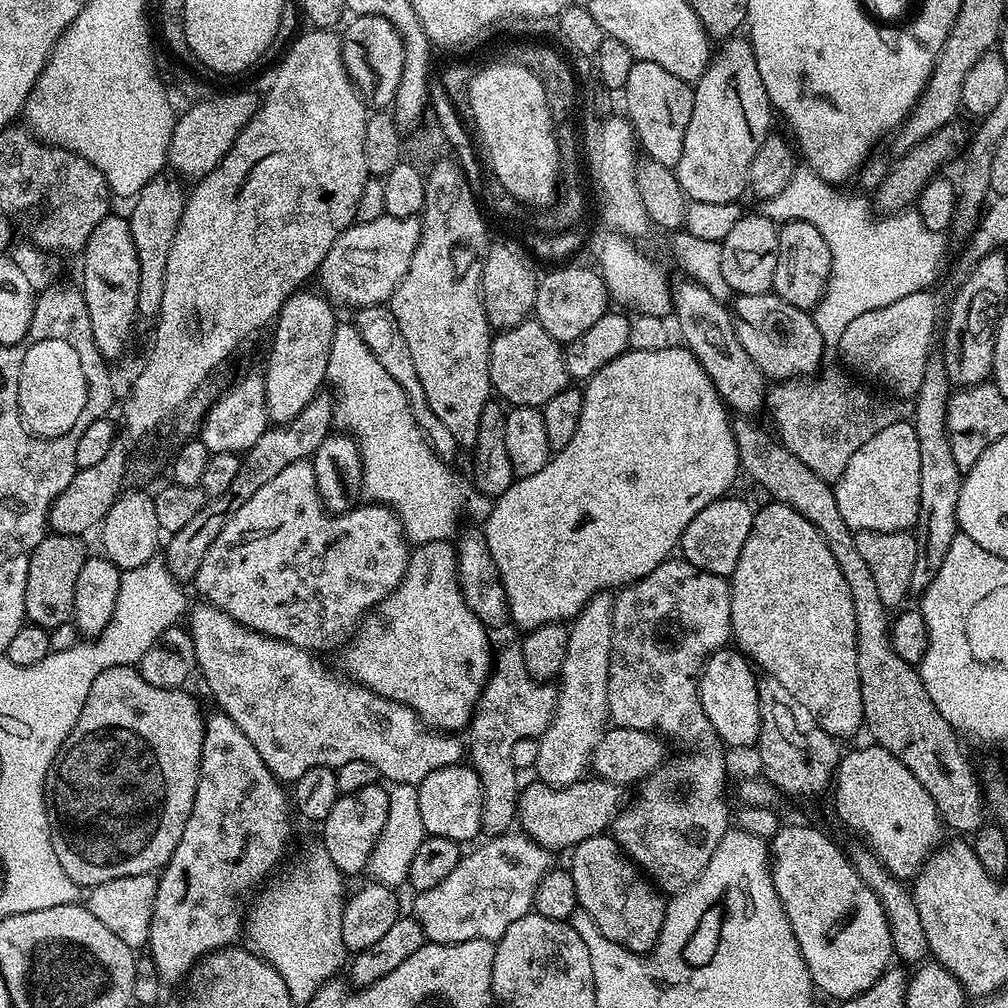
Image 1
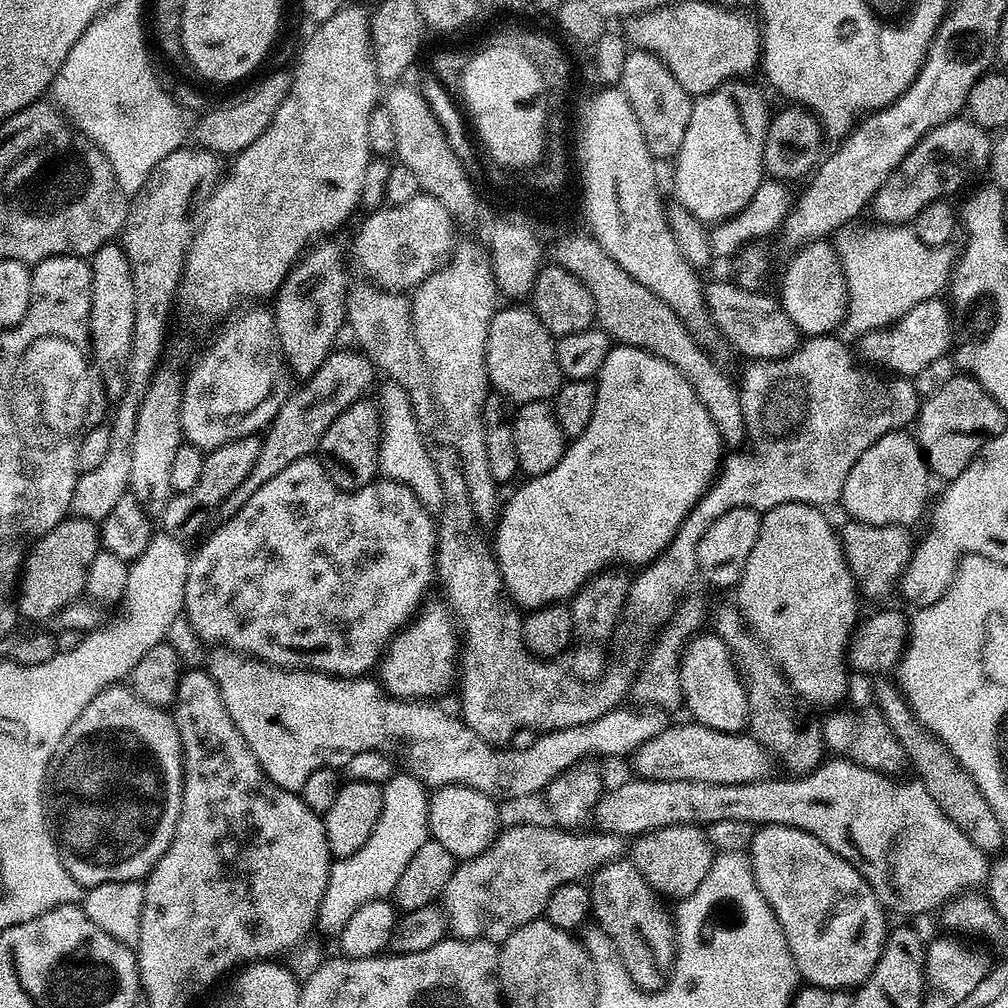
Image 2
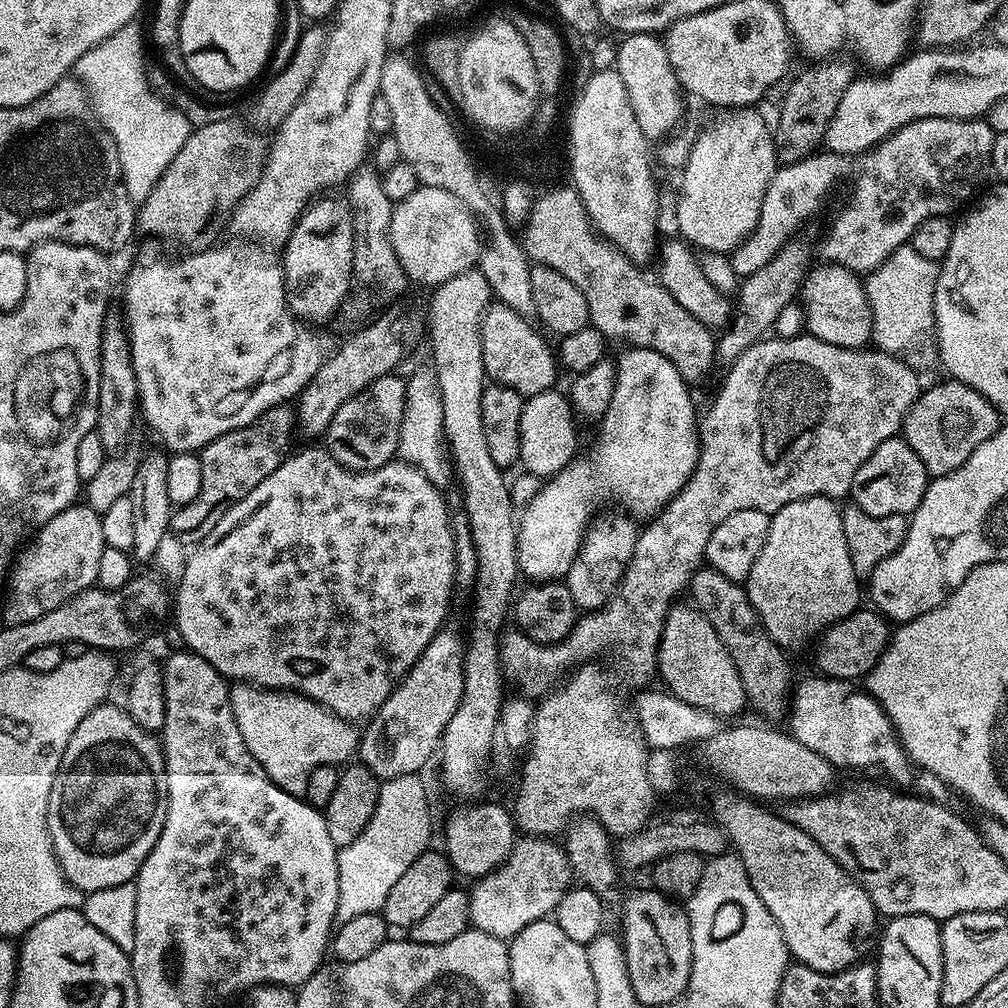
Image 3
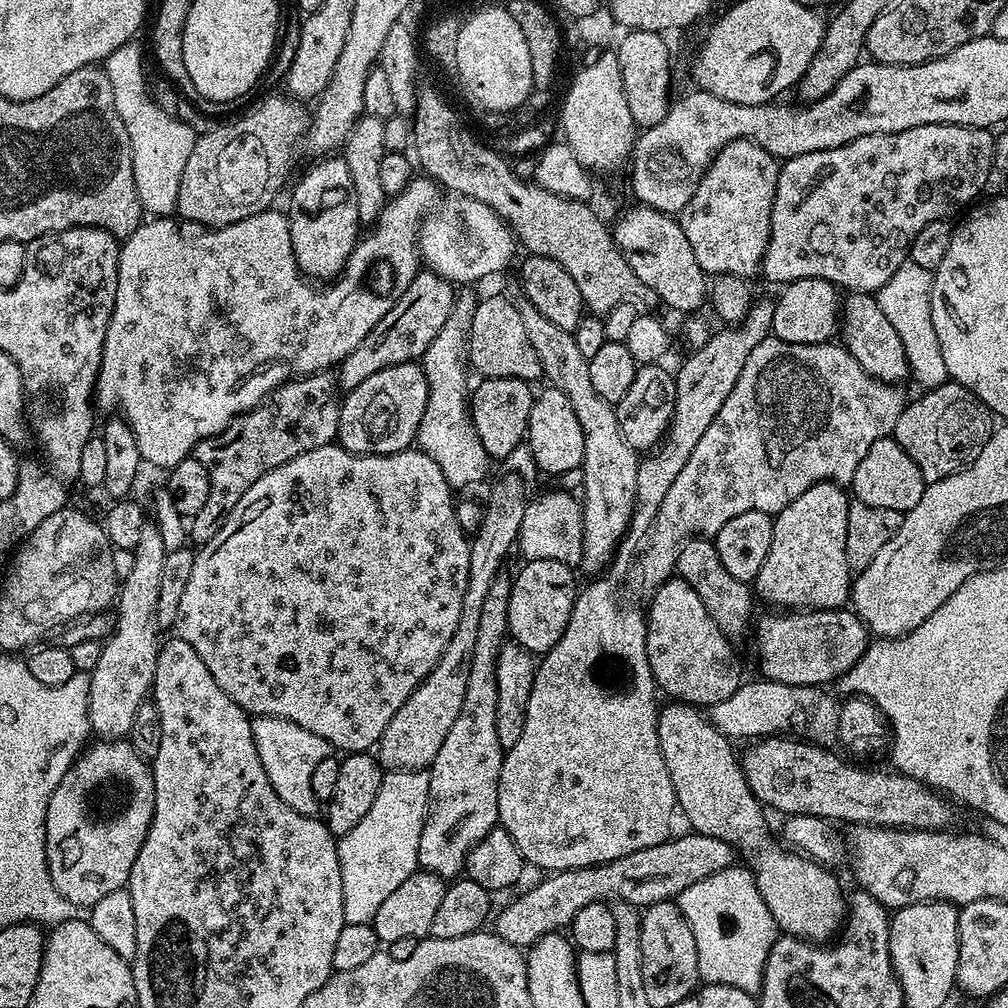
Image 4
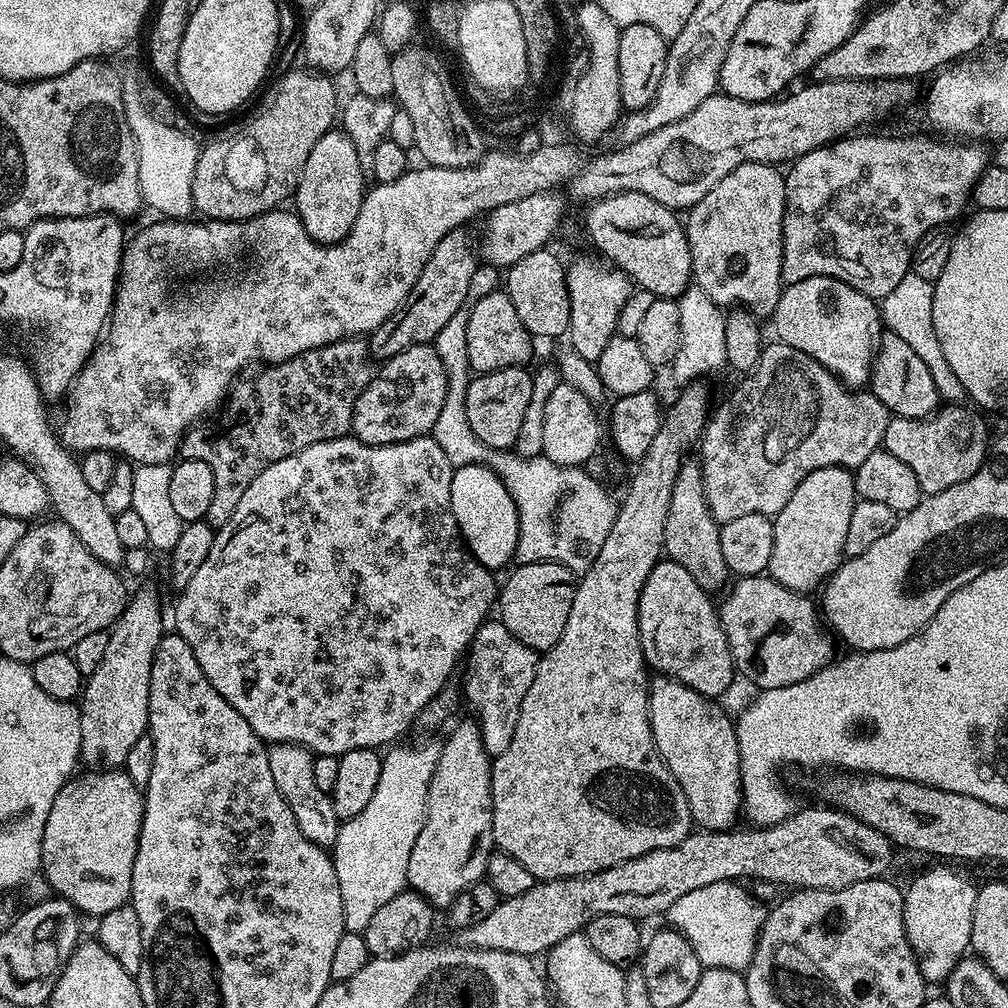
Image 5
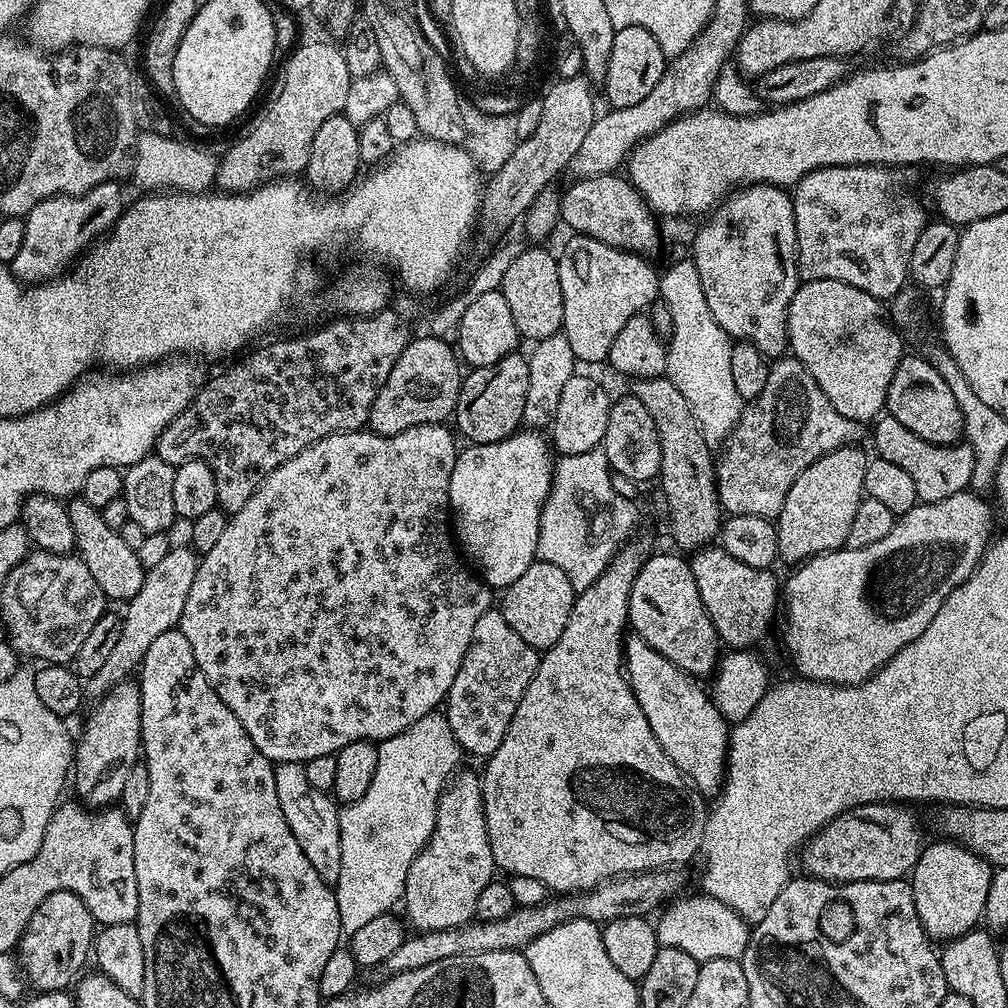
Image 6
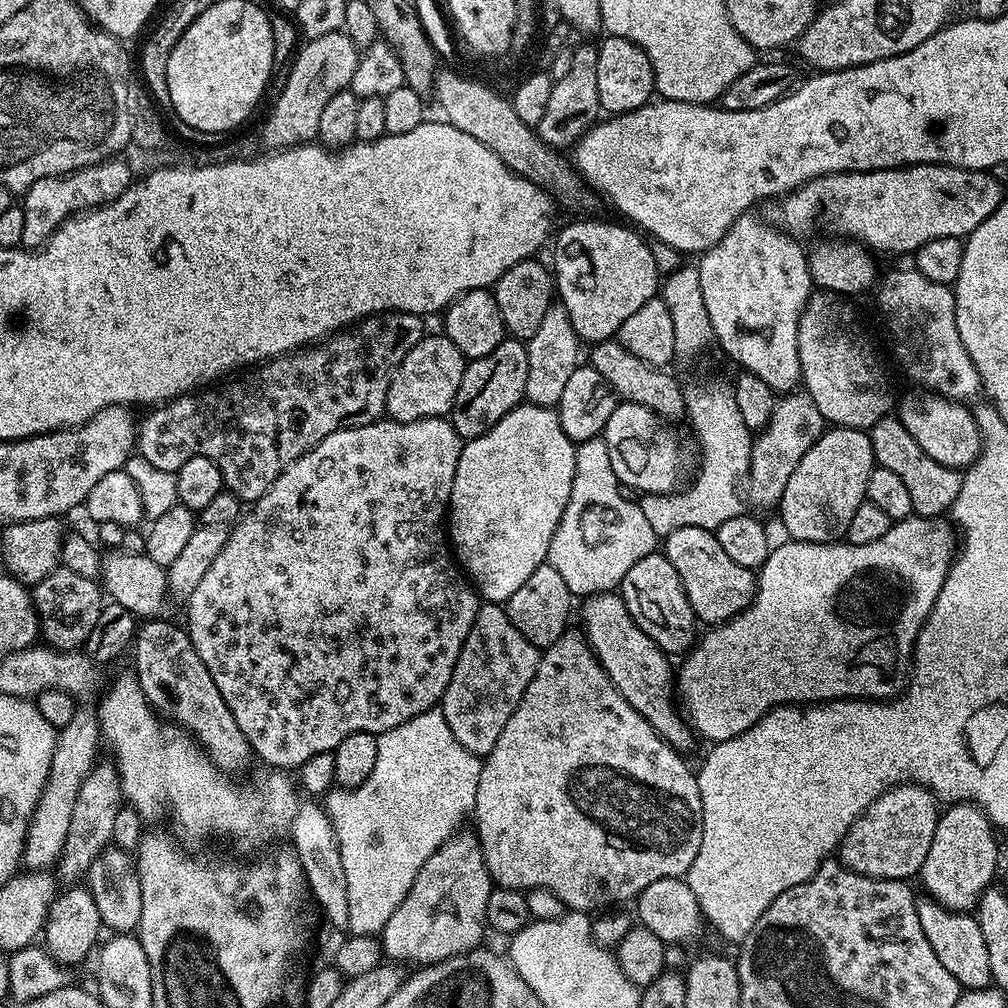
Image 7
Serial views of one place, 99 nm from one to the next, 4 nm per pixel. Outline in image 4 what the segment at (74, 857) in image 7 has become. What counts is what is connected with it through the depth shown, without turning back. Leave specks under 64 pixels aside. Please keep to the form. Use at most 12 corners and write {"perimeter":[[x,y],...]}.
{"perimeter":[[145,522],[88,678],[88,726],[131,733],[160,653],[169,550]]}

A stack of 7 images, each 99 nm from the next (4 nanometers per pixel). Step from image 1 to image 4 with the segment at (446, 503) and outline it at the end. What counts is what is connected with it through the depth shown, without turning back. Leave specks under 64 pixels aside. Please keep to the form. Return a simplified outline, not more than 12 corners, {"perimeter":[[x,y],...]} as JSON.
{"perimeter":[[475,287],[457,291],[426,346],[415,443],[454,490],[490,472],[470,419],[466,334]]}

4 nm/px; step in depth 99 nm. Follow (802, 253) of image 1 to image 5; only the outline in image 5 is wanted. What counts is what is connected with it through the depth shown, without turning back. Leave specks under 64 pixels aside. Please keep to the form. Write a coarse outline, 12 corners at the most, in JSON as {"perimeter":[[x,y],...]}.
{"perimeter":[[885,331],[870,390],[892,416],[926,418],[941,407],[930,370]]}

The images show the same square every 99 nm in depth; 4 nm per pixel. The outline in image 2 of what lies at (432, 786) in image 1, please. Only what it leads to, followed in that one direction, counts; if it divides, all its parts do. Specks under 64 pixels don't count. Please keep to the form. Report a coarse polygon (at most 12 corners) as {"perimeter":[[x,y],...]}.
{"perimeter":[[465,784],[428,798],[431,839],[463,862],[501,831],[497,801]]}

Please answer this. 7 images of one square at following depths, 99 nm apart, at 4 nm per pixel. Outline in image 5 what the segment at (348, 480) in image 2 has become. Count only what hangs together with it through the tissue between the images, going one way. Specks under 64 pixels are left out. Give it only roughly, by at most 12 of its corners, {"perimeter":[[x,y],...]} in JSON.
{"perimeter":[[432,344],[383,361],[351,435],[386,446],[427,436],[448,379]]}

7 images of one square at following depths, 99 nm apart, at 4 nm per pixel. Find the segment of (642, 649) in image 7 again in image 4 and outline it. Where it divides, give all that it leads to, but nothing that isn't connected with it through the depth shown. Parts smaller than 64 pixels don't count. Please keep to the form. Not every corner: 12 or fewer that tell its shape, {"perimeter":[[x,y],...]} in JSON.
{"perimeter":[[668,702],[658,738],[691,831],[743,859],[781,933],[831,941],[835,871],[768,833],[733,741]]}

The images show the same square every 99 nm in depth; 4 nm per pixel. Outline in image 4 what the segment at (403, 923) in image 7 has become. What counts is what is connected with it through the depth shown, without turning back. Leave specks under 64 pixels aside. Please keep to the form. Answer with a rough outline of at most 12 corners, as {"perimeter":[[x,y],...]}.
{"perimeter":[[511,579],[478,617],[462,710],[434,762],[418,865],[456,878],[497,827],[496,659]]}

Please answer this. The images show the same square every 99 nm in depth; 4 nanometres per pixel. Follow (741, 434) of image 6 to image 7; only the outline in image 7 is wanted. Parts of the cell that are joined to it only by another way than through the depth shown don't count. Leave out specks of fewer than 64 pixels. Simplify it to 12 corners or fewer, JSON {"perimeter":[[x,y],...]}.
{"perimeter":[[804,390],[776,401],[755,433],[746,496],[775,509],[826,430]]}

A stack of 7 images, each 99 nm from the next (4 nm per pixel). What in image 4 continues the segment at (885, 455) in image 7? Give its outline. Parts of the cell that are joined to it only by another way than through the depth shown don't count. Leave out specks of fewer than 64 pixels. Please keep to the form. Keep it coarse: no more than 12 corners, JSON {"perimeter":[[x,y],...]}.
{"perimeter":[[949,382],[909,399],[892,436],[925,485],[972,459],[994,414]]}

